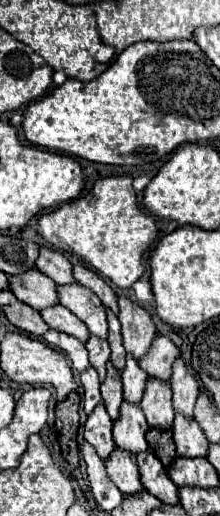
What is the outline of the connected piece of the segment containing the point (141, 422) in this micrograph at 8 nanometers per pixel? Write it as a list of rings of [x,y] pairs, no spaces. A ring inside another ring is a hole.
[[[122,402],[120,416],[114,420],[114,442],[122,450],[130,450],[132,454],[138,454],[140,450],[148,450],[146,444],[146,418],[138,404]]]

